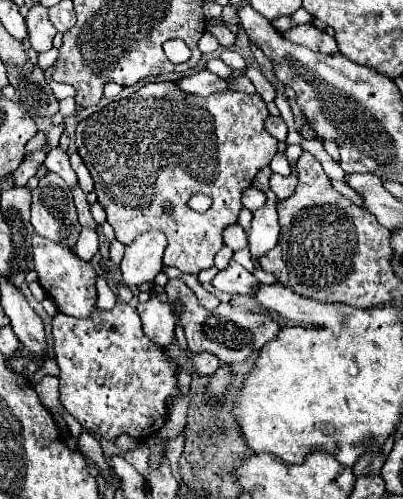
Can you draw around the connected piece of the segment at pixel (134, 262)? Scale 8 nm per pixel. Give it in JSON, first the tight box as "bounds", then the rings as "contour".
{"bounds":[120,230,166,286],"contour":[[[158,230],[138,236],[130,246],[126,246],[126,254],[120,262],[120,282],[124,286],[140,286],[148,280],[154,280],[156,274],[162,270],[164,248],[166,238]]]}

